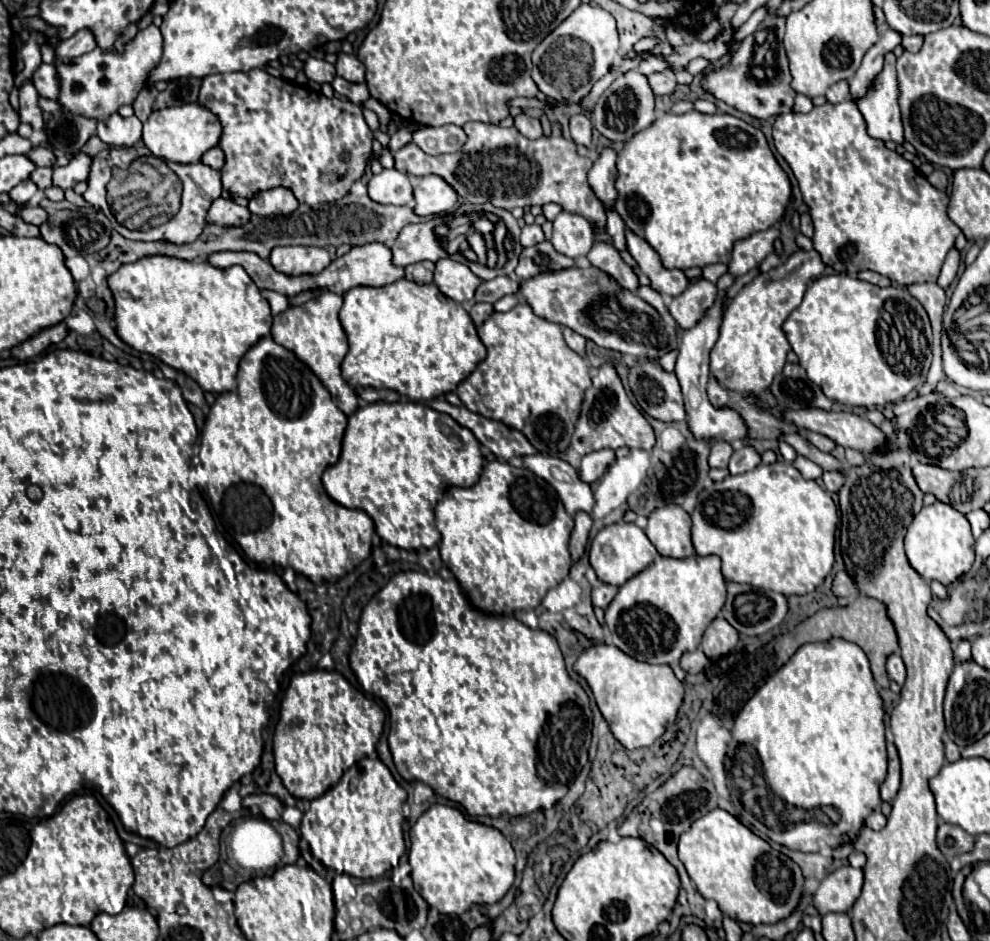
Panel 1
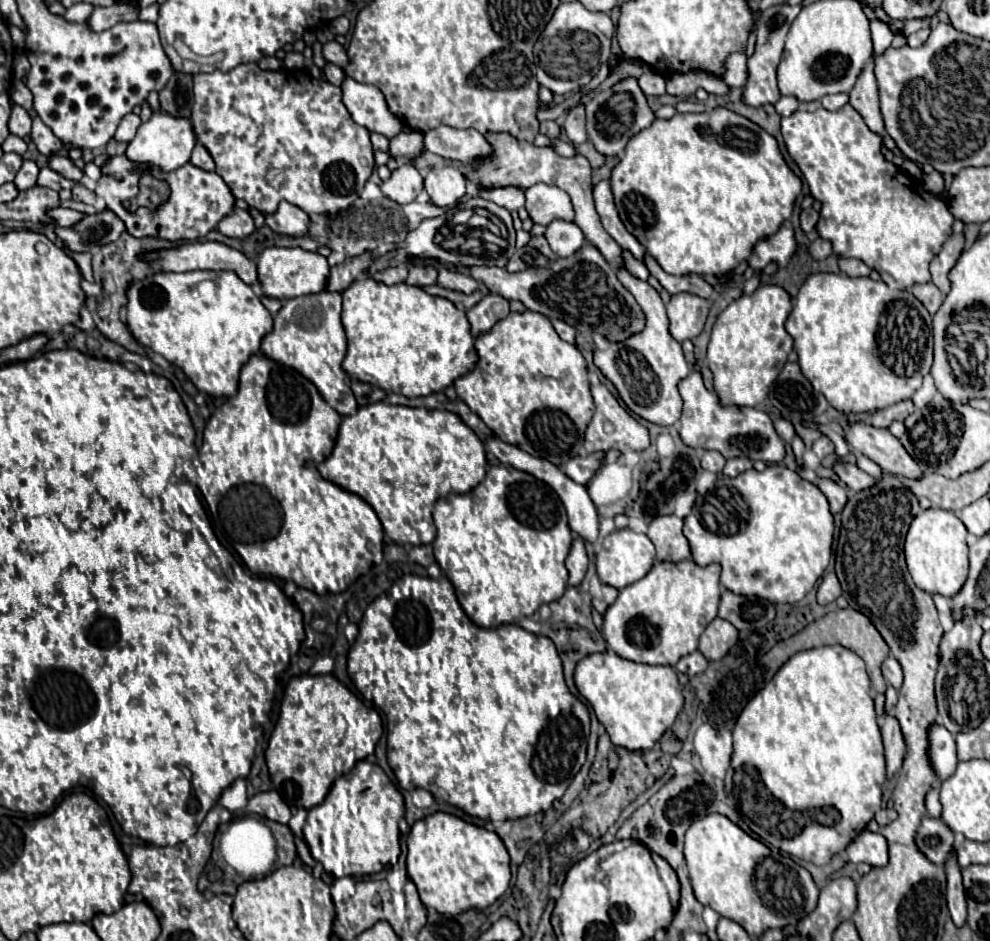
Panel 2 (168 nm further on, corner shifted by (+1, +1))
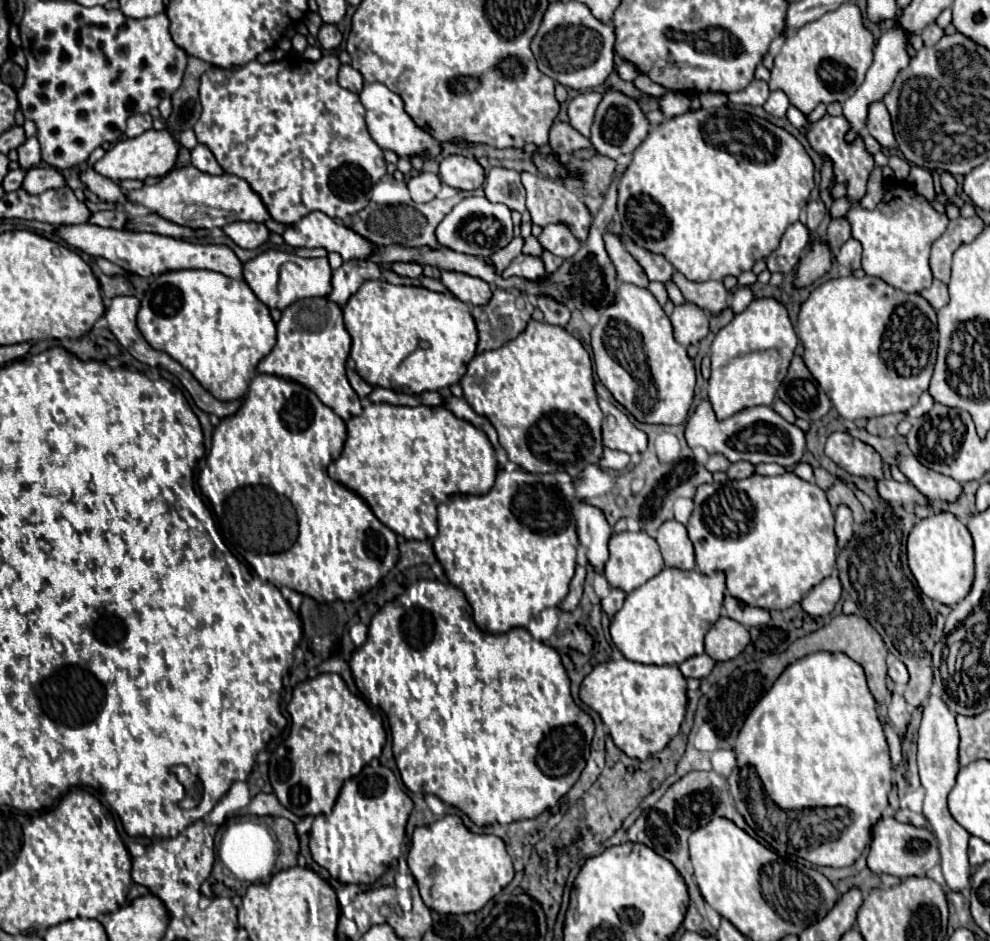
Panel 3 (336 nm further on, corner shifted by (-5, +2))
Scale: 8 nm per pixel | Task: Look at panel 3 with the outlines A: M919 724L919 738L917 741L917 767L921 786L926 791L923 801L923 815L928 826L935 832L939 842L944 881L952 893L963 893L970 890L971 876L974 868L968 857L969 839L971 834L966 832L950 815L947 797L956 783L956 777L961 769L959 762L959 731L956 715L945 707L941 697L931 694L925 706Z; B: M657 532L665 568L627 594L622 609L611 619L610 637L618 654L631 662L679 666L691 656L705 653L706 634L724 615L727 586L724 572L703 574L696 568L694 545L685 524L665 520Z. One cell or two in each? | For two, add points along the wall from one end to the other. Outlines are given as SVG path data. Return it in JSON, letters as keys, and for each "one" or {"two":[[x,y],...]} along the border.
{"A":"one","B":{"two":[[665,566],[669,565],[681,569],[695,568]]}}

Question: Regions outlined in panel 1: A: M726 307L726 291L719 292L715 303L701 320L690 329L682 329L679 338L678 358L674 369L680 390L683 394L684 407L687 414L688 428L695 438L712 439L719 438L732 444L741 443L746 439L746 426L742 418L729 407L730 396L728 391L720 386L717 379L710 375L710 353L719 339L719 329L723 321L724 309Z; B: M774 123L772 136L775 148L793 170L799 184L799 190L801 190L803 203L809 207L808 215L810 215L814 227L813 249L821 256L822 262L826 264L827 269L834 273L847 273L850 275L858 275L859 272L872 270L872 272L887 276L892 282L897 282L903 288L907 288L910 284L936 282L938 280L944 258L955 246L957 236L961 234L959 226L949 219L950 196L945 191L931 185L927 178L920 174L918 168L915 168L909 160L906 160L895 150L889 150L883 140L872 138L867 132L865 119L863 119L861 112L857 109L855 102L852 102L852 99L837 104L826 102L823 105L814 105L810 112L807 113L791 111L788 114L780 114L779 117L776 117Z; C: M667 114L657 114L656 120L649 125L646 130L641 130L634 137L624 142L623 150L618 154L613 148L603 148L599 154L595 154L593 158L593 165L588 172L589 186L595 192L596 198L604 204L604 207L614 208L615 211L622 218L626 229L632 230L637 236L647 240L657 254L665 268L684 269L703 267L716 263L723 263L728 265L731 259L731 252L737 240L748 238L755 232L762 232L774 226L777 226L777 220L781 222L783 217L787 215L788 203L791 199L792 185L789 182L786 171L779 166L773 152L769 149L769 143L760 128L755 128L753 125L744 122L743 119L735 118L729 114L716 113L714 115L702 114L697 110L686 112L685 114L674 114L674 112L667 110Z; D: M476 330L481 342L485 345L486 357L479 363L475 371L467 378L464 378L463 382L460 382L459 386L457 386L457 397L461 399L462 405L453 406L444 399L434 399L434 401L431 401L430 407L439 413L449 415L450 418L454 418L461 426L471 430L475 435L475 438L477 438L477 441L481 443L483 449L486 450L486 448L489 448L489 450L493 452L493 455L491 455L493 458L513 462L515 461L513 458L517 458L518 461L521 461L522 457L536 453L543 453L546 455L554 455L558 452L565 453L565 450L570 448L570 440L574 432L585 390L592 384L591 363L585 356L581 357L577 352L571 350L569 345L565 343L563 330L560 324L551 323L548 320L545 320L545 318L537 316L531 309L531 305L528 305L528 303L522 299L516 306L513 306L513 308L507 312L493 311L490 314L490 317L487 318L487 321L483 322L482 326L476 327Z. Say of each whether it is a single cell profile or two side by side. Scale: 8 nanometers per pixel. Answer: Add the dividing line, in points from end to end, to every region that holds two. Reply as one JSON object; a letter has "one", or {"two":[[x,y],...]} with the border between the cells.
{"A":{"two":[[710,378],[707,380],[705,390],[708,400],[715,407],[728,407]]},"B":"one","C":{"two":[[618,154],[615,160],[617,174],[614,179],[616,193],[614,207]]},"D":{"two":[[462,405],[484,417],[501,421],[517,429],[538,452]]}}

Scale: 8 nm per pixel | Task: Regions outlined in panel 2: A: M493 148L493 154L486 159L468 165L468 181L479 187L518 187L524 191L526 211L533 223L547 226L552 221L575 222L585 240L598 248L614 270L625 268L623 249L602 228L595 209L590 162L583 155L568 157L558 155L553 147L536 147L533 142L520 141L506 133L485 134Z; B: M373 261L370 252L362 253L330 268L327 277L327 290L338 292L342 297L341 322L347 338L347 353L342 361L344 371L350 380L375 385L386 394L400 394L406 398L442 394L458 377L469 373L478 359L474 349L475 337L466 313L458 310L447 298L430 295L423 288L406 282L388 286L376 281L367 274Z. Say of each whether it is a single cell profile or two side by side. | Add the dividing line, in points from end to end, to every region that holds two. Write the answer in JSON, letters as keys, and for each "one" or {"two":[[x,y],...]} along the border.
{"A":{"two":[[523,190],[538,182],[554,184],[561,188],[570,199],[575,221]]},"B":{"two":[[367,275],[354,280],[341,294]]}}

